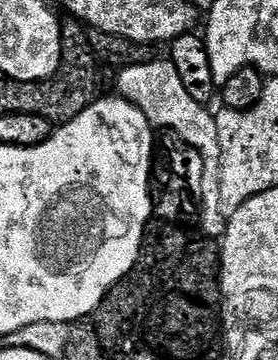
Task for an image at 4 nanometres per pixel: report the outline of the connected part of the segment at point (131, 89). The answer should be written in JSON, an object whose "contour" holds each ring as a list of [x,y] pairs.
{"contour":[[[152,59],[145,65],[128,65],[120,68],[118,92],[149,118],[152,126],[160,130],[172,129],[183,141],[184,146],[194,149],[203,158],[203,176],[201,178],[201,222],[202,232],[208,238],[219,239],[227,232],[228,218],[219,210],[221,194],[219,191],[219,136],[214,116],[206,113],[204,106],[189,95],[185,83],[181,83],[181,75],[170,59]]]}

